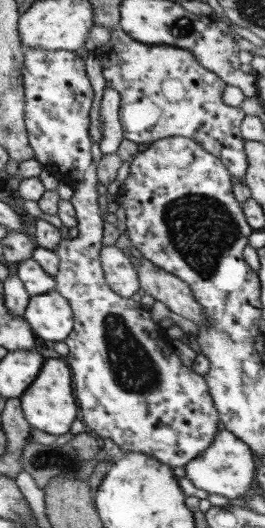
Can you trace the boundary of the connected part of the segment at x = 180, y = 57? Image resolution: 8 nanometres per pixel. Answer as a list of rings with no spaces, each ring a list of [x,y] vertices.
[[[118,27],[110,29],[107,43],[96,47],[93,54],[100,60],[105,87],[111,87],[118,92],[120,103],[117,114],[124,139],[133,141],[136,145],[141,143],[147,146],[156,140],[174,136],[191,139],[220,159],[233,181],[241,181],[248,164],[238,126],[245,114],[240,108],[222,103],[221,89],[226,83],[220,77],[204,70],[196,58],[185,49],[140,43]]]

